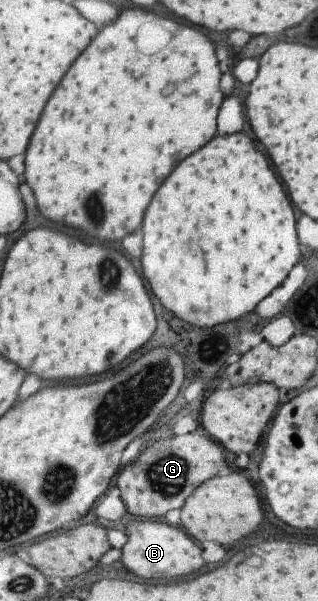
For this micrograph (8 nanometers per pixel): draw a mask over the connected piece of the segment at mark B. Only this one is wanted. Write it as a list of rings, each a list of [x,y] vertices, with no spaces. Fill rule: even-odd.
[[[164,520],[133,521],[127,524],[129,542],[123,548],[121,562],[133,574],[147,580],[173,580],[189,576],[205,566],[203,550],[192,535],[187,536],[181,528],[168,525]]]

